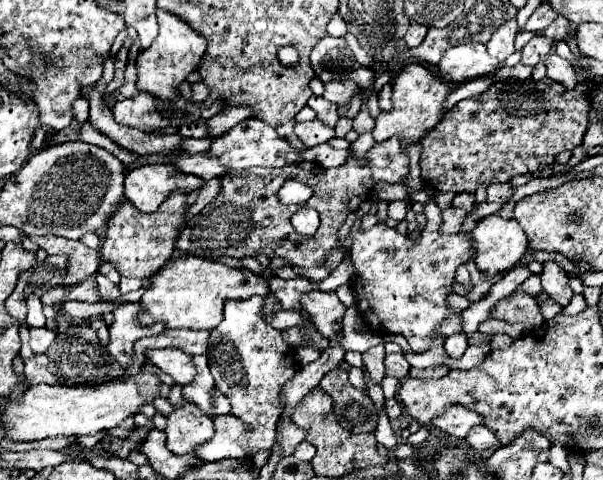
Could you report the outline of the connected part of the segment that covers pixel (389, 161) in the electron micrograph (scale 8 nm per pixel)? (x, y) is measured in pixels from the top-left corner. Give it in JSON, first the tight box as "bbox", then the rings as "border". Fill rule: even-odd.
{"bbox":[367,137,409,185],"border":[[[397,137],[377,143],[367,151],[367,163],[371,167],[373,179],[387,181],[391,185],[403,183],[409,173],[409,157]]]}

